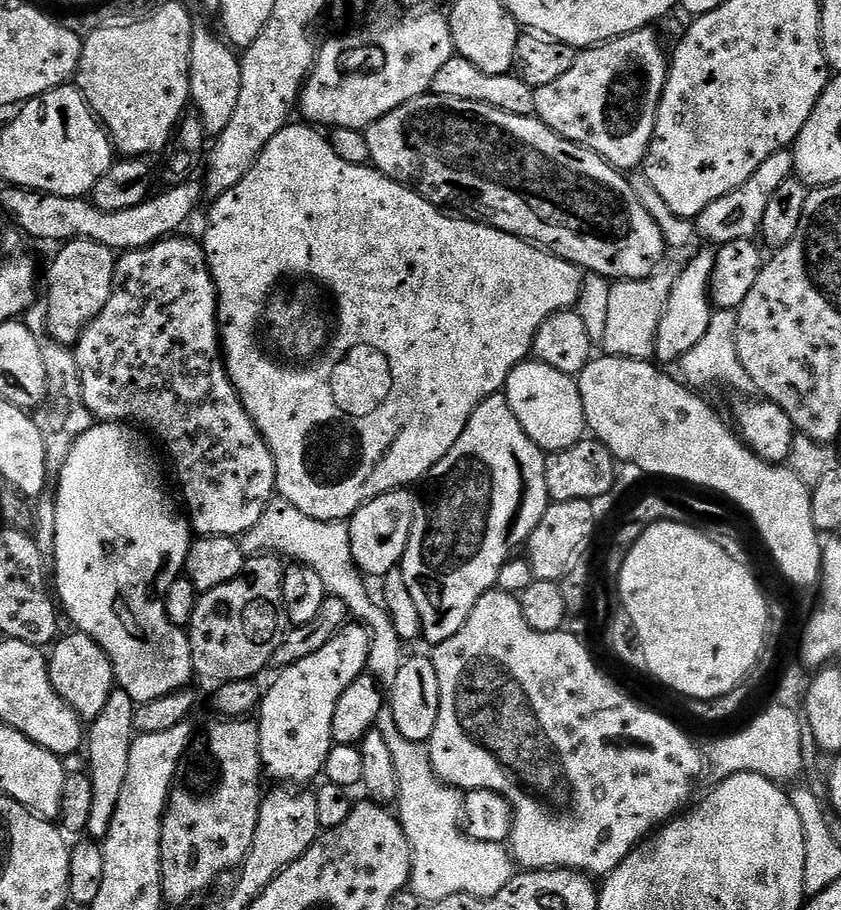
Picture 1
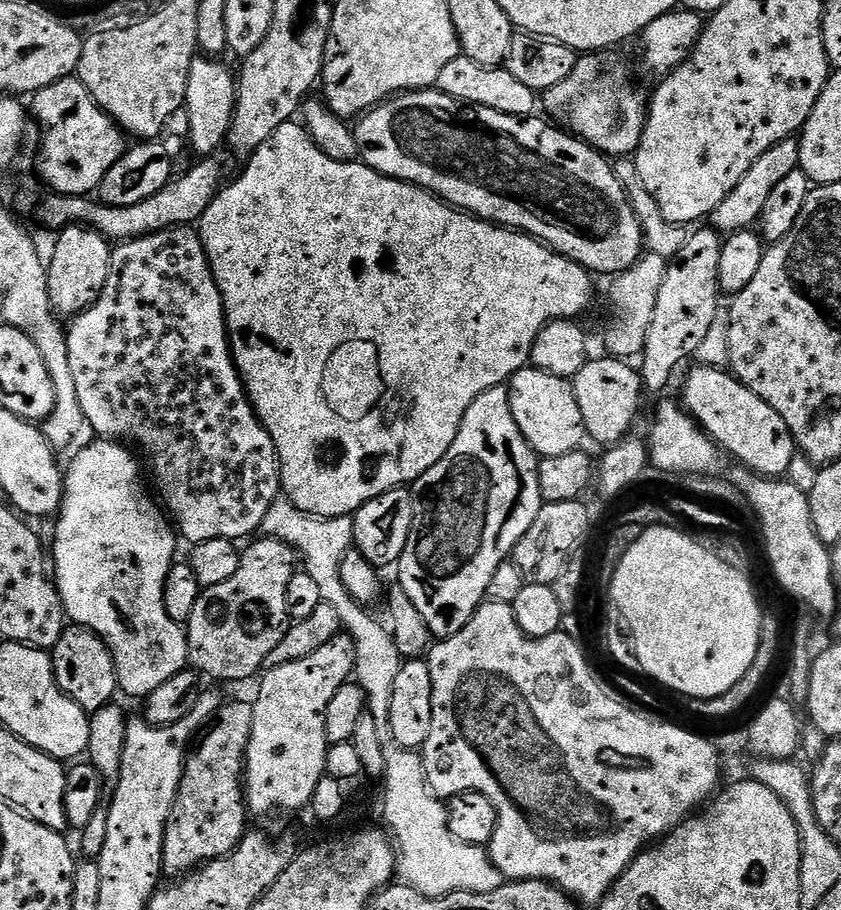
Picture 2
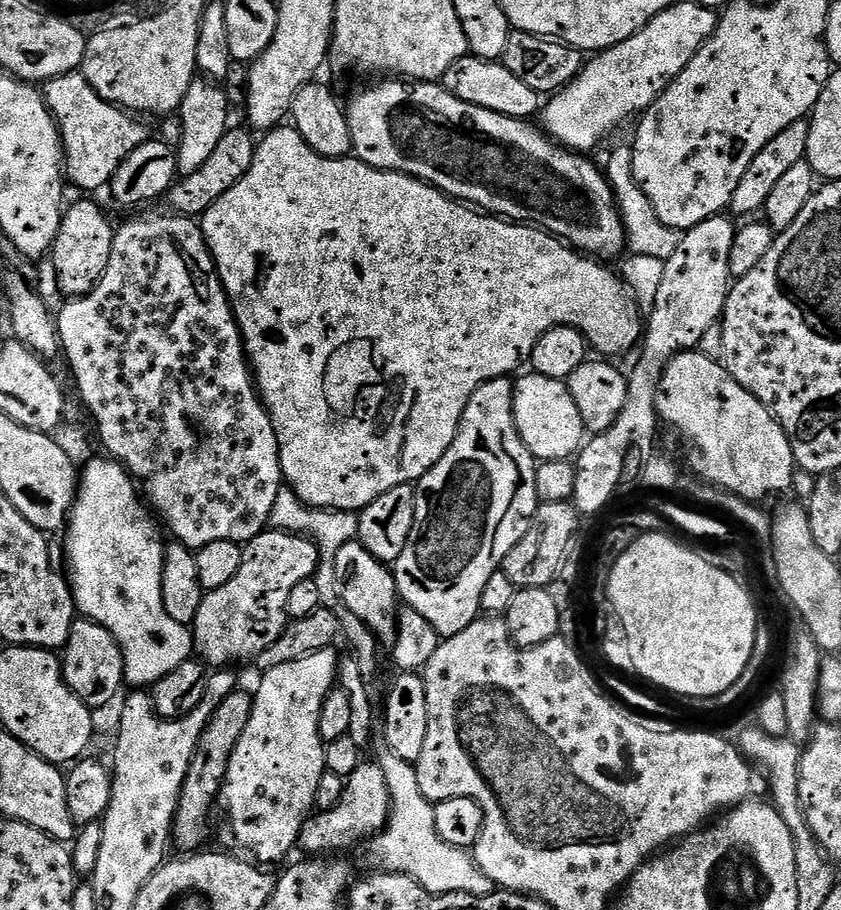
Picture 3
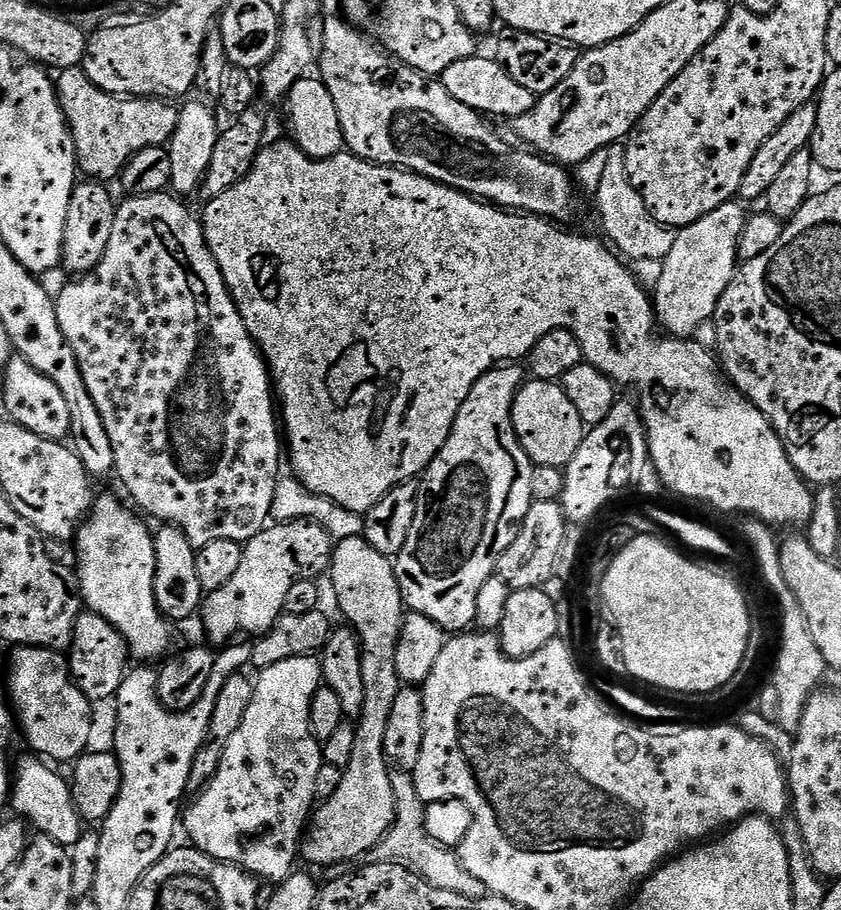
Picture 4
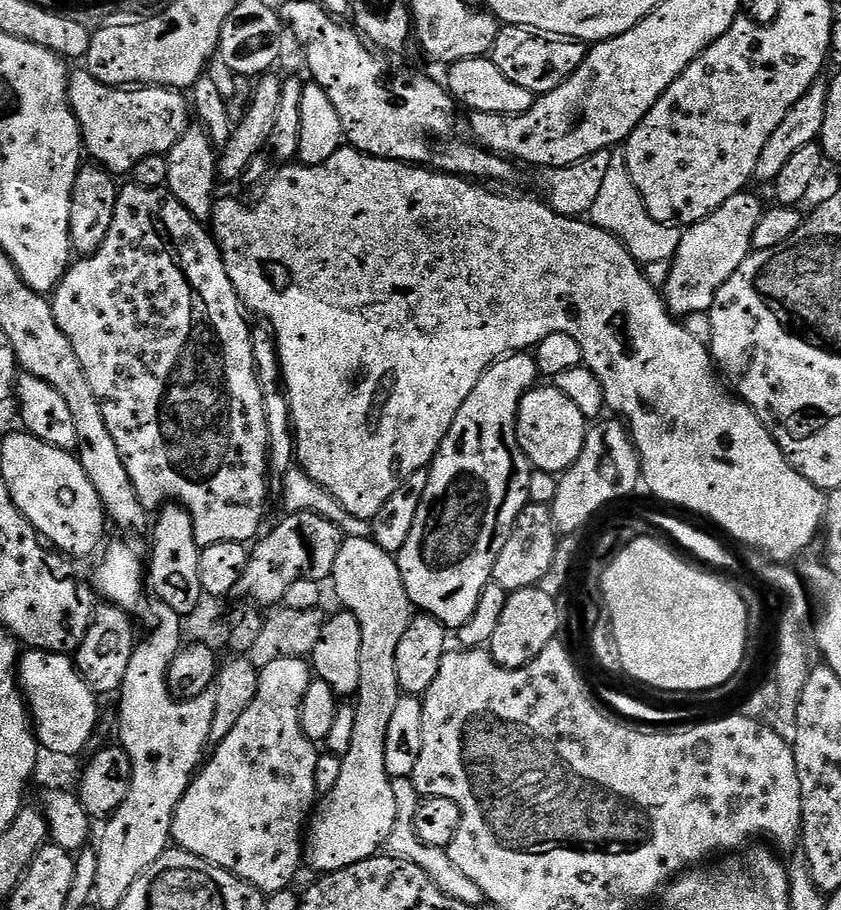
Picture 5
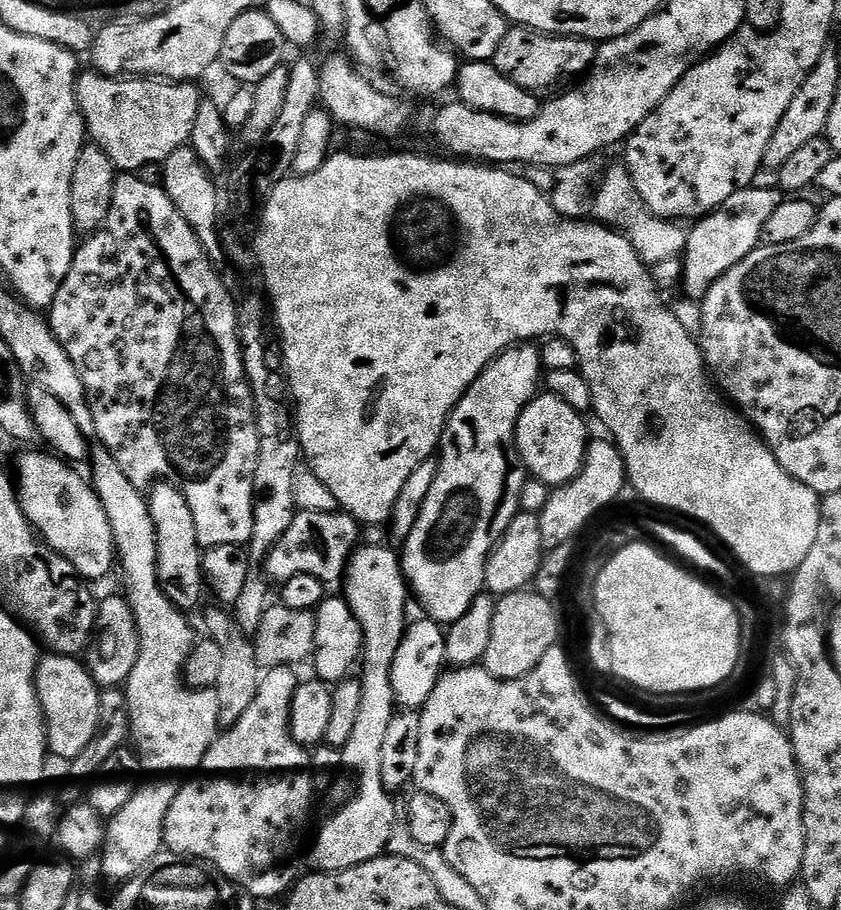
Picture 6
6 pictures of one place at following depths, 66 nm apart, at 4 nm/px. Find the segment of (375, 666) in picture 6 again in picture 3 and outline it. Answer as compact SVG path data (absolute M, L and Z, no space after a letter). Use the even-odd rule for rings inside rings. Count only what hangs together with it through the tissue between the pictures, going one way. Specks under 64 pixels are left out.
M354 539L346 542L346 546L342 546L342 550L338 550L338 558L334 558L334 570L336 571L339 603L346 610L350 610L350 614L354 614L354 618L361 620L376 635L377 641L381 645L391 646L395 644L398 593L393 569L378 558L374 558L374 554L370 554L370 550L366 550L366 546L362 546L359 539ZM362 762L351 776L347 777L342 798L335 807L323 809L317 814L309 815L299 832L297 847L310 856L336 854L360 841L375 837L383 828L391 812L389 787L386 784L385 772L379 763Z

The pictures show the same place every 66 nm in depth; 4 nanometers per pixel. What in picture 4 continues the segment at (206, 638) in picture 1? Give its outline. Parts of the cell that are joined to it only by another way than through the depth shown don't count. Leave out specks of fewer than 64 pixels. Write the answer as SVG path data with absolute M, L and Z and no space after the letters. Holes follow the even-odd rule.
M307 518L276 522L244 544L242 562L226 586L207 593L202 605L204 632L213 645L227 646L245 632L248 638L267 634L284 612L286 593L296 580L316 580L329 571L334 541L320 524Z

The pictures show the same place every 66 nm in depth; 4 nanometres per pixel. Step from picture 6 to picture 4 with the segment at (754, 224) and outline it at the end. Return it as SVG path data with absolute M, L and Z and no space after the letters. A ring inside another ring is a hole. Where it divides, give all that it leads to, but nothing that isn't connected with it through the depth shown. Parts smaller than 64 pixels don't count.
M740 202L723 204L698 218L698 222L676 232L674 246L663 260L662 278L654 289L656 322L669 337L695 337L698 326L715 317L718 302L722 294L726 294L726 286L730 286L736 276L746 219L743 207L745 205Z

